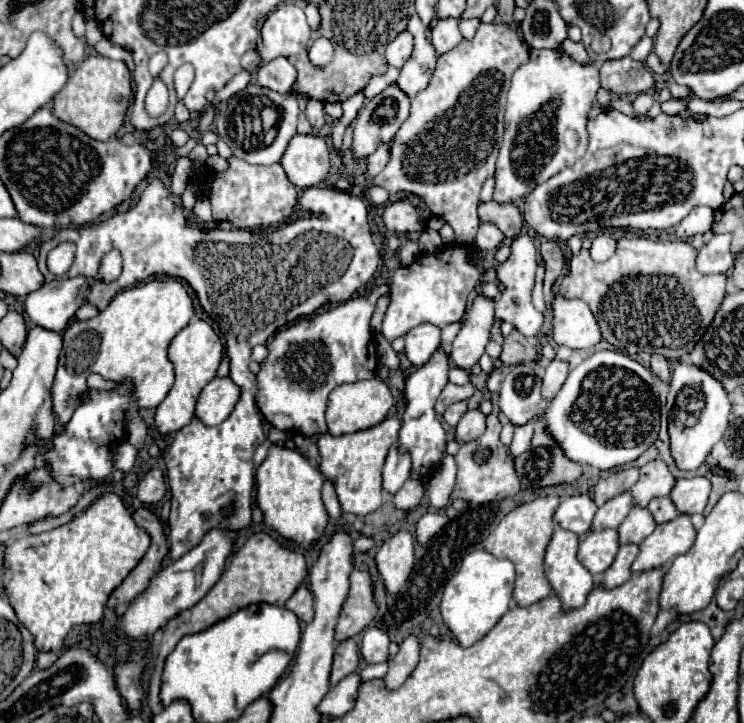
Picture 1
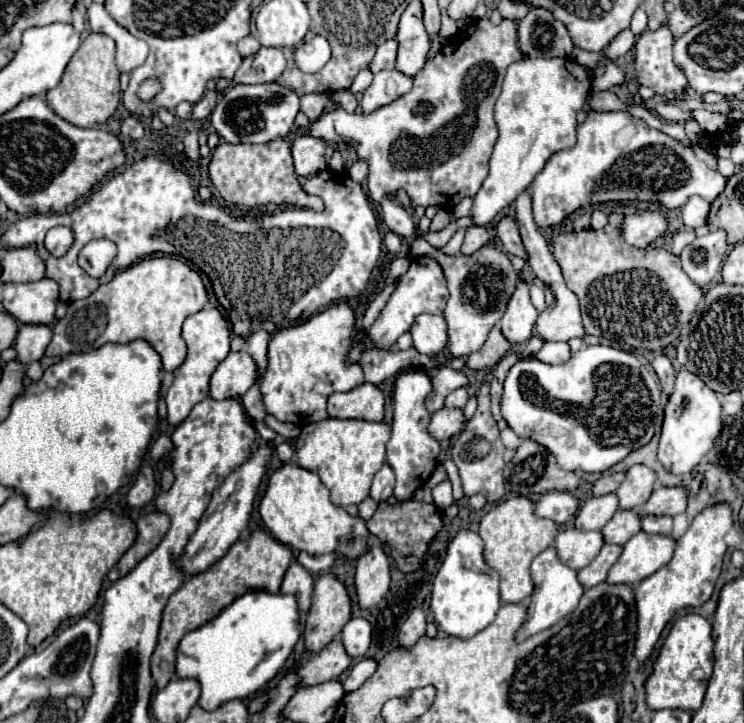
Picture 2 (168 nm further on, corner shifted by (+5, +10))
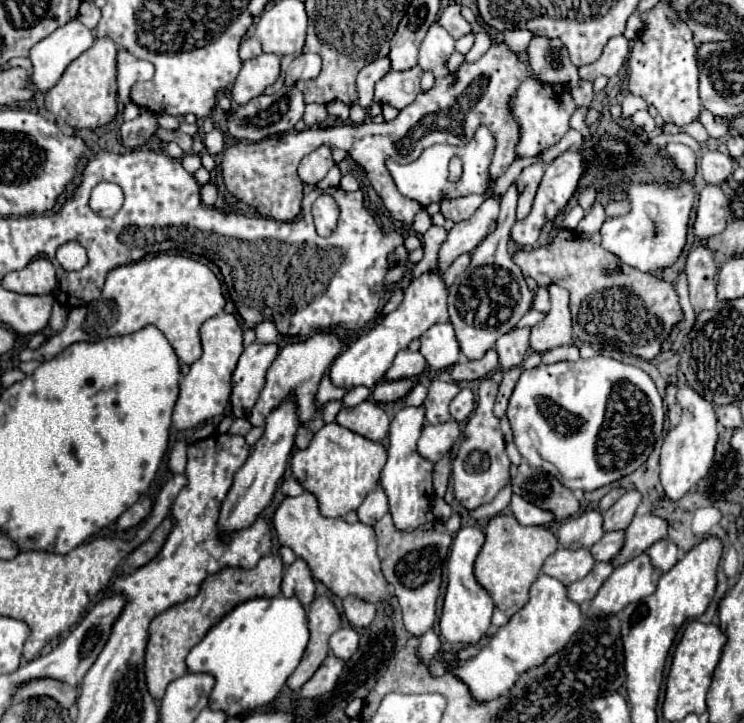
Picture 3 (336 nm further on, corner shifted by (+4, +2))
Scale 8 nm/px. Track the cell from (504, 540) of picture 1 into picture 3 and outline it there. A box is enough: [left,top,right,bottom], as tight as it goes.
[475,514,557,628]

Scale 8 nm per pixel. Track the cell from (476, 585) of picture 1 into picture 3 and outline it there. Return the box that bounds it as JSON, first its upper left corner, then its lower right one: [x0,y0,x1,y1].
[441,528,493,644]

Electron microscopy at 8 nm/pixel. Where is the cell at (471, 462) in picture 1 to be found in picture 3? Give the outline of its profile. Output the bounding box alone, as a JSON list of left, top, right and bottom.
[453,378,509,510]

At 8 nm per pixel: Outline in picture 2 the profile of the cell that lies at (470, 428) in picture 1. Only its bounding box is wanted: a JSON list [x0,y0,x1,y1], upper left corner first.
[428,408,464,442]

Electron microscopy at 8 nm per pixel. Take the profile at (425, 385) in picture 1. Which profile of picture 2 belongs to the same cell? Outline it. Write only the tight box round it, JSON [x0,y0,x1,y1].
[386,370,440,502]

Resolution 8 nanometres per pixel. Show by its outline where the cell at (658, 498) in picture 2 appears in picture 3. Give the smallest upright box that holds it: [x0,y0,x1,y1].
[613,514,667,566]

